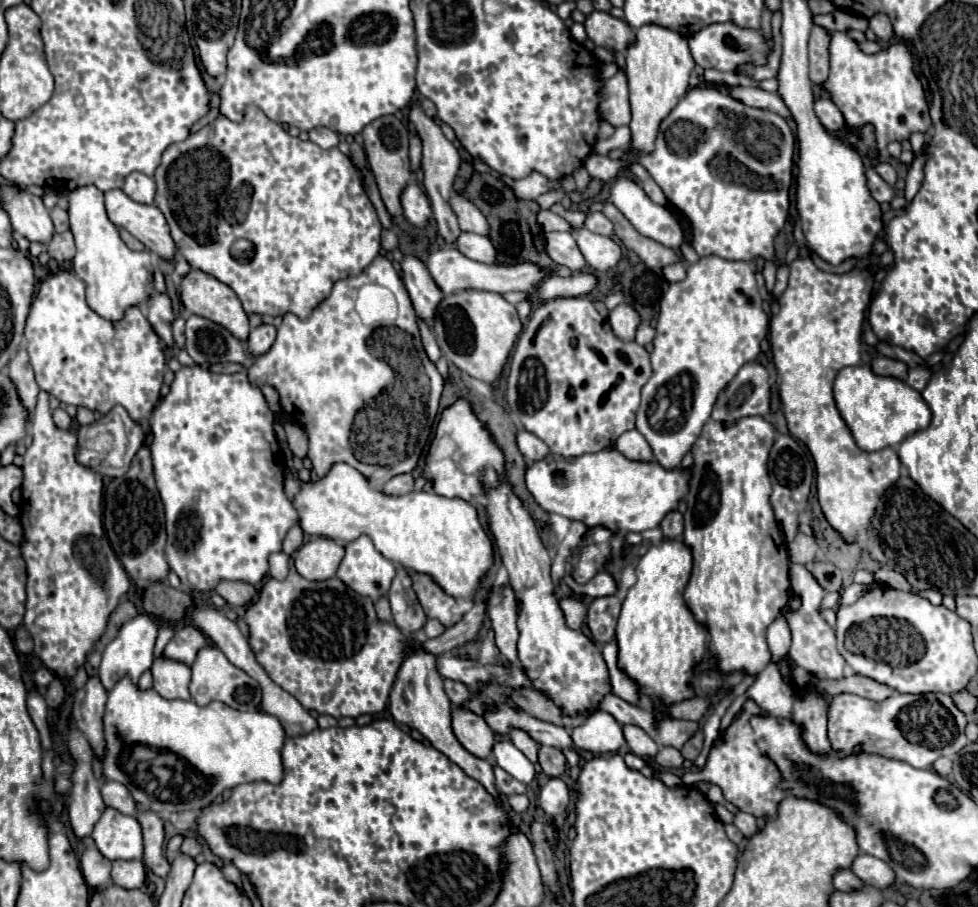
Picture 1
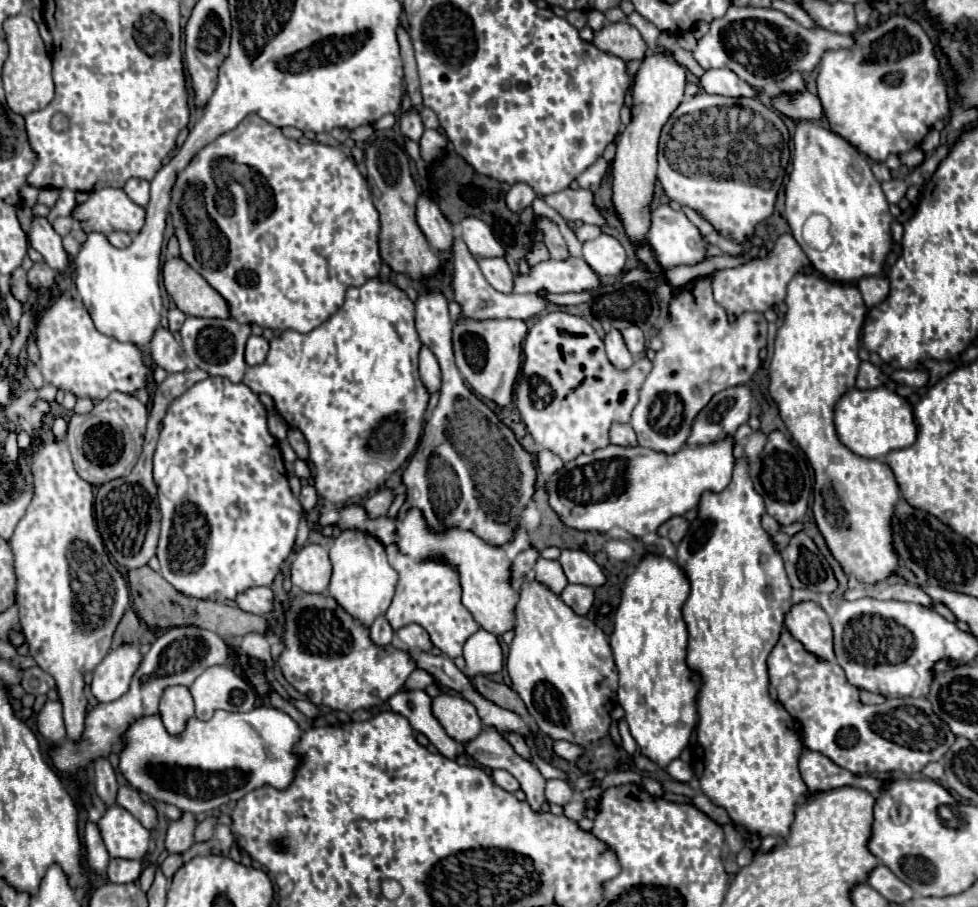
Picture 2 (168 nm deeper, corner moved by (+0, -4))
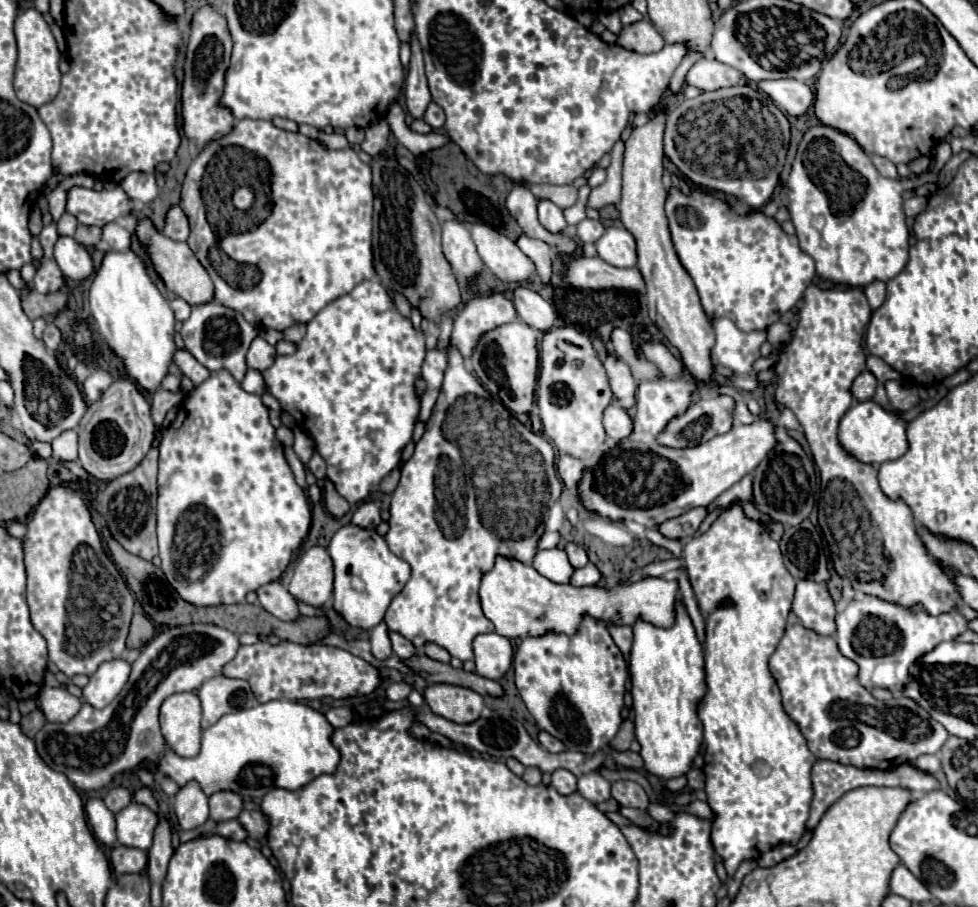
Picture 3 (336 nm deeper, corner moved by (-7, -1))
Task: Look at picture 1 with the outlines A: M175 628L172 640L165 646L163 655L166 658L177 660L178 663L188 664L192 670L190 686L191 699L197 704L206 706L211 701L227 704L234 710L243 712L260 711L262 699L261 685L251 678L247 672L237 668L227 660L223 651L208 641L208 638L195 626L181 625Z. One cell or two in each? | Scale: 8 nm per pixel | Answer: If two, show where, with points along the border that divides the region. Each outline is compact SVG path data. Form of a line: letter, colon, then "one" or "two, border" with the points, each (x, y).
A: two, border (209, 642), (195, 654), (195, 658), (190, 666)

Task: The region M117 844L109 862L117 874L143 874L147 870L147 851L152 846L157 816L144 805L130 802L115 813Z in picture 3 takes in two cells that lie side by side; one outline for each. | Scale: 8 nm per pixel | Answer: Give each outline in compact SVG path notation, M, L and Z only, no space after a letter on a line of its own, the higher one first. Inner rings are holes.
M130 802L115 813L117 844L147 852L152 846L157 816L144 805Z
M115 844L109 857L112 872L117 874L143 874L147 870L147 852L140 849L129 848L125 845Z

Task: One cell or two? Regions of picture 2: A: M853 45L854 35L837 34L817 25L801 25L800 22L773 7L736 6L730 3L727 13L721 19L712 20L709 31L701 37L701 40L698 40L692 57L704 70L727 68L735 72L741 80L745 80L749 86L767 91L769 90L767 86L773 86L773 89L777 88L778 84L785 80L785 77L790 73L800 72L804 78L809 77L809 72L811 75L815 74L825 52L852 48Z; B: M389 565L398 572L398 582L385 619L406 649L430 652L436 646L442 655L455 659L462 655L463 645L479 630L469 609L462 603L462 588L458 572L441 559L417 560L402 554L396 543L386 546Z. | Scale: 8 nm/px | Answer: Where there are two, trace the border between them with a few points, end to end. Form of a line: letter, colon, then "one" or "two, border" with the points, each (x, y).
A: one
B: two, border (396, 633), (401, 627), (409, 623), (417, 623), (428, 633), (433, 646)

